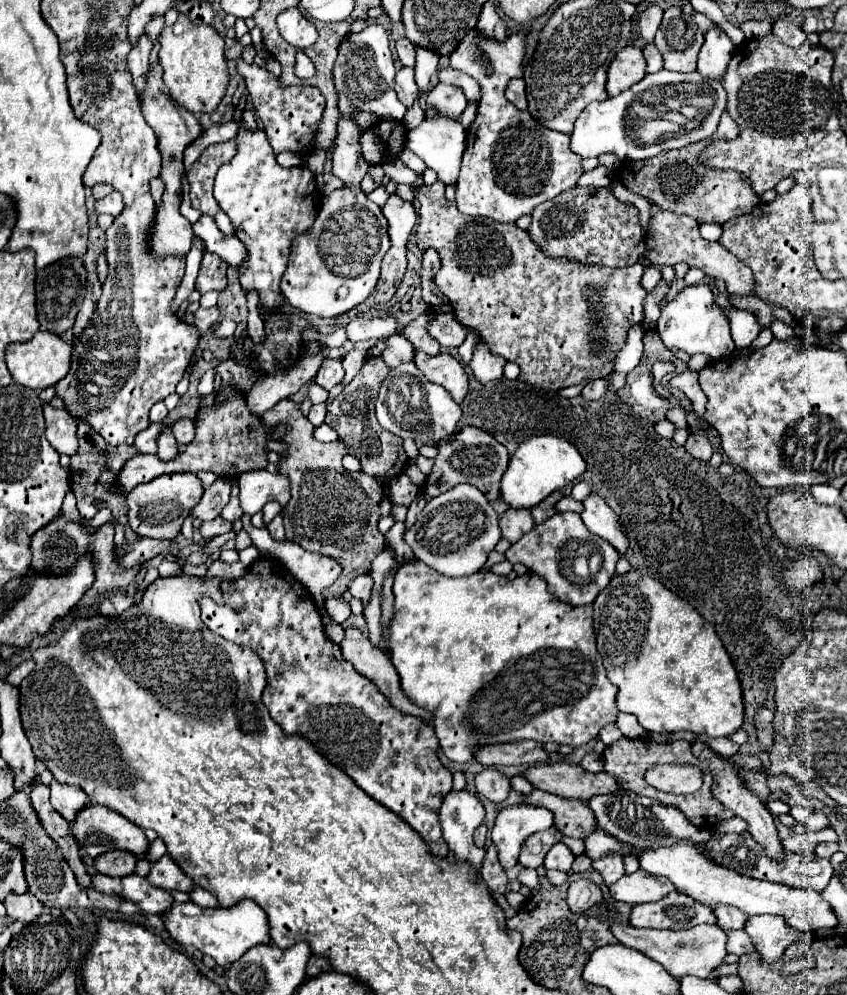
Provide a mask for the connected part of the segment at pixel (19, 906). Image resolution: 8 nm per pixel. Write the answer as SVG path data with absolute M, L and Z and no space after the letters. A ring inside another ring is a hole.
M22 893L22 895L8 895L4 899L8 917L12 917L14 921L22 921L22 923L30 923L36 917L40 917L44 905L32 895L32 893Z

